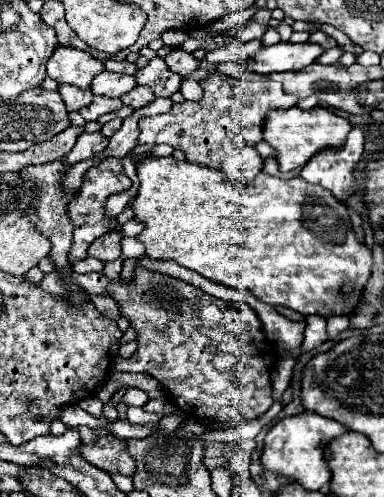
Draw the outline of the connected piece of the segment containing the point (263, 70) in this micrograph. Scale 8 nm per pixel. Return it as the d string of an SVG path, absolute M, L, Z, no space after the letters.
M278 43L272 47L260 49L260 53L252 59L250 71L258 75L268 75L274 71L298 71L306 65L316 63L316 59L324 53L324 49L316 43Z

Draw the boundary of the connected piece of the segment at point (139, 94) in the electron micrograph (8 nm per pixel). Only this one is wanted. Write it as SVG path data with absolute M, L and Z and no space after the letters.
M136 85L130 93L122 95L120 101L132 109L140 109L140 107L146 107L154 101L154 93L150 93L150 89L144 89L140 85Z

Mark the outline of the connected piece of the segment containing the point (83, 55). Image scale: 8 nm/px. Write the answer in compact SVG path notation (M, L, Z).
M56 47L56 53L48 59L48 77L58 83L70 83L80 89L90 89L92 79L104 71L104 63L94 59L88 51L72 47Z

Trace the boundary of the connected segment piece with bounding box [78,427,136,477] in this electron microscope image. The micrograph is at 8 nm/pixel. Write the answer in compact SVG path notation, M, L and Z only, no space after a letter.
M100 427L94 429L94 435L96 435L96 441L90 445L80 445L78 453L90 465L96 465L106 473L120 473L120 475L132 477L136 465L126 449L126 441L110 435Z

